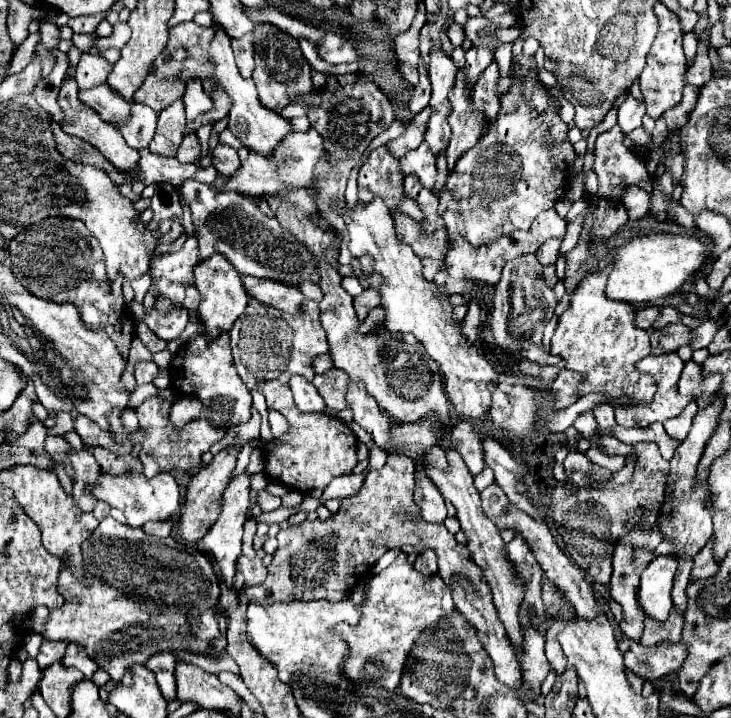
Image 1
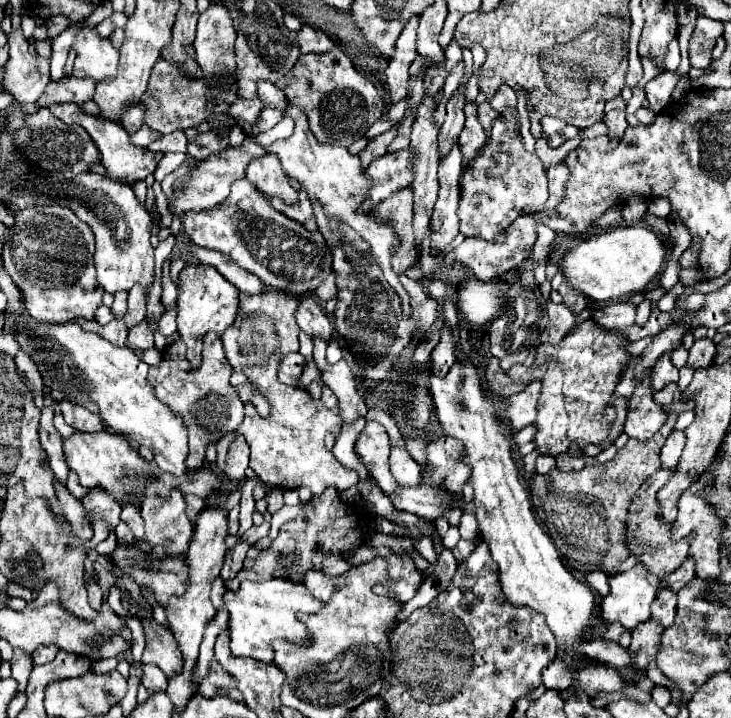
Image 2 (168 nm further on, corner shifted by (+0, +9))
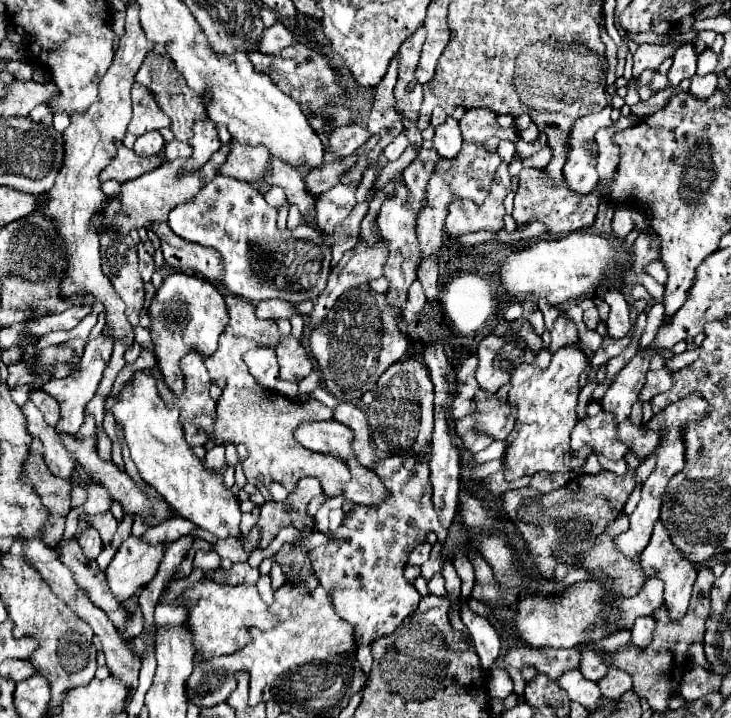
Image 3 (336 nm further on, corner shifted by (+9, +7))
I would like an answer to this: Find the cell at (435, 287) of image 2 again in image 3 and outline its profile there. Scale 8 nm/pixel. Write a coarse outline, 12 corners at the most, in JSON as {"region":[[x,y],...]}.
{"region":[[414,281],[406,305],[404,321],[412,325],[426,305],[420,281]]}

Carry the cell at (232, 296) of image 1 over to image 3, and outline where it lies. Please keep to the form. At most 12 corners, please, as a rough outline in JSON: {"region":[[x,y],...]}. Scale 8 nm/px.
{"region":[[176,271],[148,313],[164,381],[182,393],[180,359],[212,355],[228,323],[208,279]]}

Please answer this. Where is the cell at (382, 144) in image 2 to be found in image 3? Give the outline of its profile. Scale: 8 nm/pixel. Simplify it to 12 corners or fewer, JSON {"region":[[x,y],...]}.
{"region":[[358,155],[342,157],[306,177],[312,195],[332,189],[358,161]]}

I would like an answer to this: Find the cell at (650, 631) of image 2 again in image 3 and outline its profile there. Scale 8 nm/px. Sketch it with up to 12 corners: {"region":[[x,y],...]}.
{"region":[[610,667],[598,681],[606,699],[620,699],[632,689],[632,675]]}

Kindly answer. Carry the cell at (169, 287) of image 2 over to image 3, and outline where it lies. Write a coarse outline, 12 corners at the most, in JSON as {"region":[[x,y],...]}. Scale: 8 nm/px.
{"region":[[138,245],[140,273],[146,283],[152,281],[156,271],[152,255],[146,253],[142,245]]}

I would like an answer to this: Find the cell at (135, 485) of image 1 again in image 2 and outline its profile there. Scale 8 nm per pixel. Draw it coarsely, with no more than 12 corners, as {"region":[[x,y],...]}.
{"region":[[73,433],[63,453],[83,487],[139,493],[147,461],[123,437]]}

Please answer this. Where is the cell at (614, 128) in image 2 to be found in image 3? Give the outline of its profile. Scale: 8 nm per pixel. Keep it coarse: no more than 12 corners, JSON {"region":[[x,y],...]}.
{"region":[[610,107],[572,129],[564,175],[578,193],[598,183],[596,131],[612,127]]}

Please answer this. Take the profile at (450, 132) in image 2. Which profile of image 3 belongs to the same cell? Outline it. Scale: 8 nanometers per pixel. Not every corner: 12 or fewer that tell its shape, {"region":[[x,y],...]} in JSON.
{"region":[[420,149],[402,175],[410,187],[408,203],[422,205],[428,179],[440,155]]}

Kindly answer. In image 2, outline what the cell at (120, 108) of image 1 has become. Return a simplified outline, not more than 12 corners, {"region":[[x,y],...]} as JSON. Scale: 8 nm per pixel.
{"region":[[79,77],[51,81],[35,103],[83,103],[93,99],[95,81]]}

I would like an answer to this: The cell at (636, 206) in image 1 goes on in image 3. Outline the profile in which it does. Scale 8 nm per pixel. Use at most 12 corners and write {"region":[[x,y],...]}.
{"region":[[628,207],[614,211],[612,231],[626,237],[634,229],[632,213]]}

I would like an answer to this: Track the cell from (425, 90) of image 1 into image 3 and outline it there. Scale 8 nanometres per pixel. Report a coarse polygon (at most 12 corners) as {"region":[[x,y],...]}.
{"region":[[360,125],[336,127],[326,161],[348,157],[370,131]]}

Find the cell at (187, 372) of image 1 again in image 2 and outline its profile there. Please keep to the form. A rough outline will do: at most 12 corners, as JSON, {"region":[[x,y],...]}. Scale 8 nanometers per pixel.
{"region":[[215,333],[199,369],[183,341],[149,369],[157,397],[185,419],[189,469],[235,431],[243,403]]}

